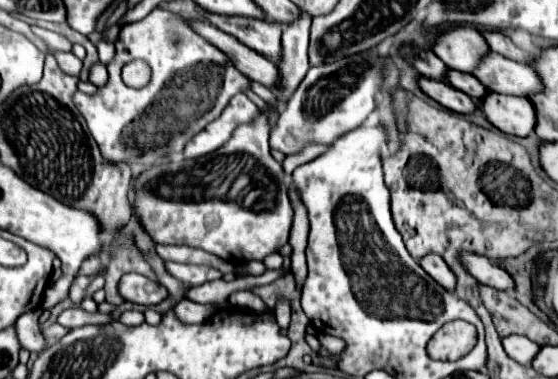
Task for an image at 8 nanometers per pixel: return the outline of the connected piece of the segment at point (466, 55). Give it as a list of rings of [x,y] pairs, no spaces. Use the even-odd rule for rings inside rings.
[[[461,25],[435,37],[431,51],[449,69],[471,73],[481,61],[481,57],[489,51],[489,47],[475,27]]]

